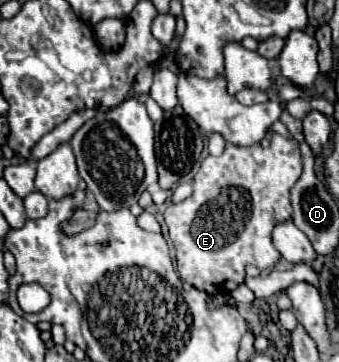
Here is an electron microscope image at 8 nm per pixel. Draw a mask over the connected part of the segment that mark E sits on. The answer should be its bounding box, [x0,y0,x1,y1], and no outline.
[164,133,302,293]

